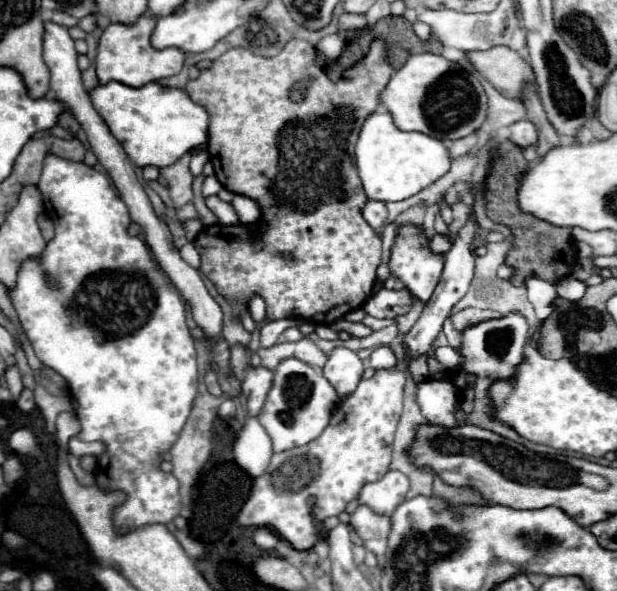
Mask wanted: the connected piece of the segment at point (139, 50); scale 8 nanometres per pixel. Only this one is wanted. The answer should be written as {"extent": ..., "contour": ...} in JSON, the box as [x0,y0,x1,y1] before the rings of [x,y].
{"extent":[95,17,185,87],"contour":[[[141,17],[135,25],[119,25],[119,23],[111,23],[101,39],[99,39],[99,47],[97,47],[97,57],[95,57],[95,71],[99,77],[99,83],[105,85],[109,81],[119,81],[125,83],[129,87],[143,87],[151,81],[159,81],[171,75],[177,75],[183,67],[185,55],[183,51],[169,47],[163,51],[155,51],[149,43],[151,31],[155,27],[155,19],[153,17]]]}

